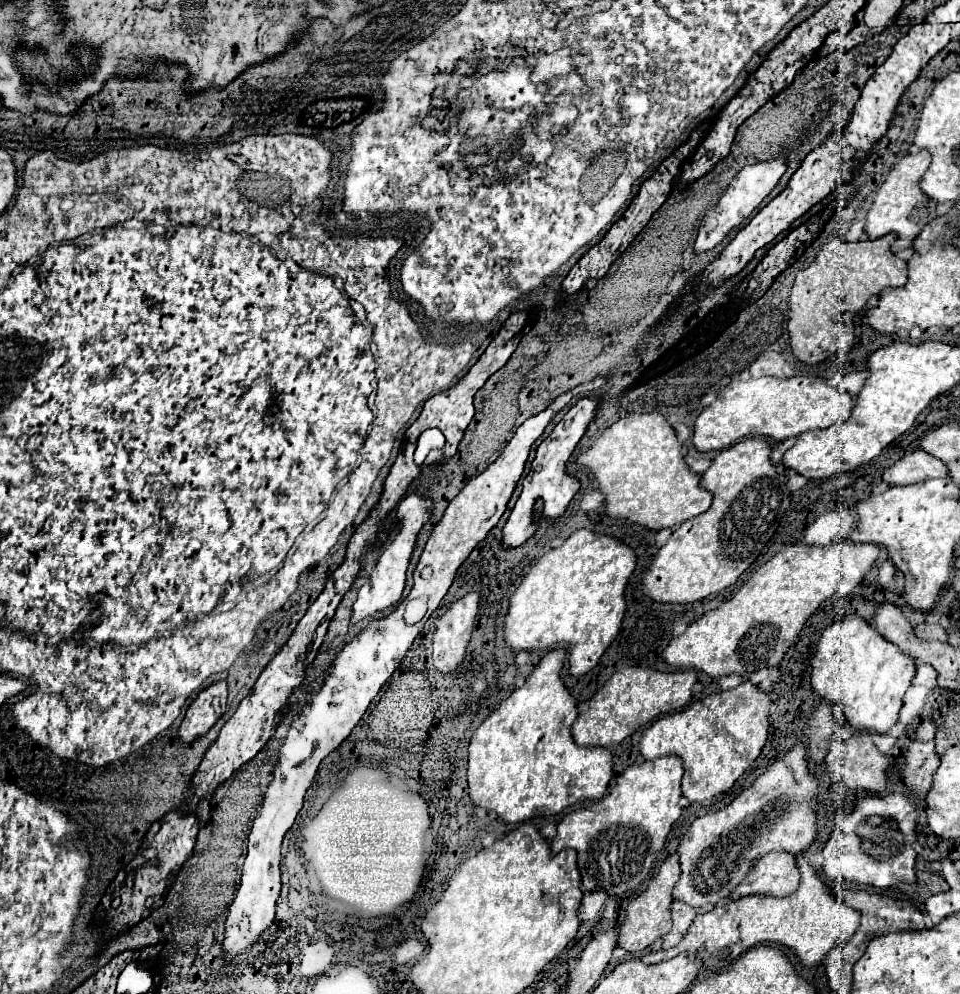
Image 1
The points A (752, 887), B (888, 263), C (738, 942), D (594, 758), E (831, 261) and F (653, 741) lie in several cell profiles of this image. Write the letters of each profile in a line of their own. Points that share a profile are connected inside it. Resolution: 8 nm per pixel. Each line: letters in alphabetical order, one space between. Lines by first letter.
A
B E
C
D
F

